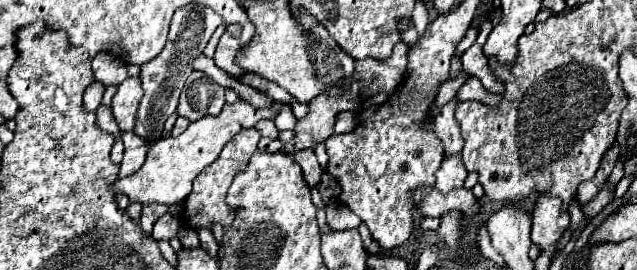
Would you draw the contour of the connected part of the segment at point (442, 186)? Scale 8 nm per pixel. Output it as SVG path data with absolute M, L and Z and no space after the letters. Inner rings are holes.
M460 154L452 158L444 158L442 166L436 172L436 188L446 194L452 188L460 188L466 176L468 176L468 170L464 168Z

